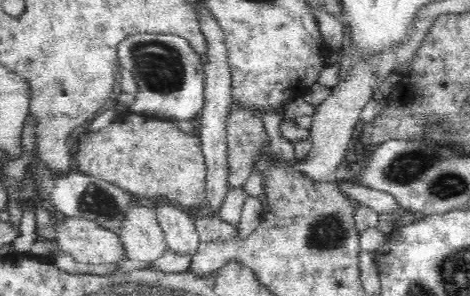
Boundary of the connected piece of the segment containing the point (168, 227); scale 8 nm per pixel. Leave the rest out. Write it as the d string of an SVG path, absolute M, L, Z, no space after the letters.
M158 201L154 209L163 229L168 250L193 256L201 244L192 223L193 219L167 201Z

